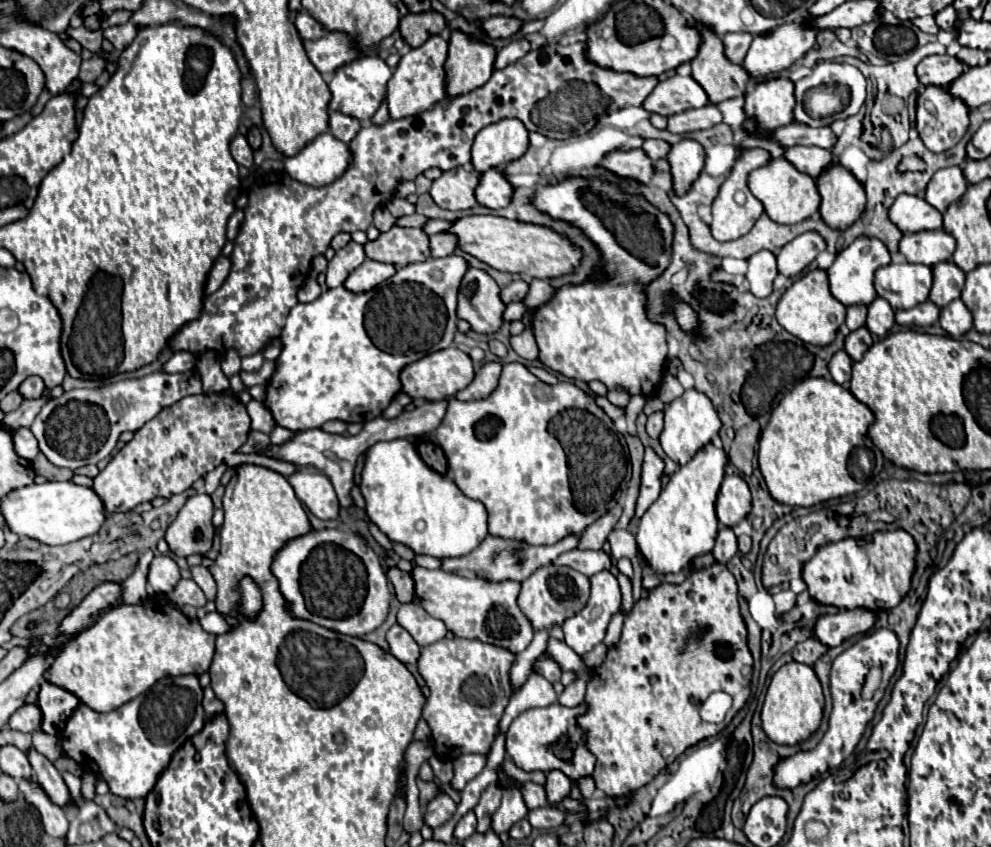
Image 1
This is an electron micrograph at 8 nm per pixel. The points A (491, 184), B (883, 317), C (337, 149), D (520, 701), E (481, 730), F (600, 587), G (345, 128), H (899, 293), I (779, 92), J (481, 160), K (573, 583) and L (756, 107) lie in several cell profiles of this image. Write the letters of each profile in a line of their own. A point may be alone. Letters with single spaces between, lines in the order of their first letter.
A
B
C
D
E
F
G
H
I L
J
K

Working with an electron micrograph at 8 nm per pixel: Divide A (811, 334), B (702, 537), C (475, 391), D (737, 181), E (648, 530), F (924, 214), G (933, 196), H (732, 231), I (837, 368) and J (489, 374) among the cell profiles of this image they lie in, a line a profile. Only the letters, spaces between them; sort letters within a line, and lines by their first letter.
A
B E
C J
D H
F
G
I

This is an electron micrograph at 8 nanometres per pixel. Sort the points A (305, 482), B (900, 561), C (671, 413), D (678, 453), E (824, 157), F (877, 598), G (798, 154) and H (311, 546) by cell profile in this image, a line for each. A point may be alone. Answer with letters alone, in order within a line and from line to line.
A
B F
C D
E G
H

